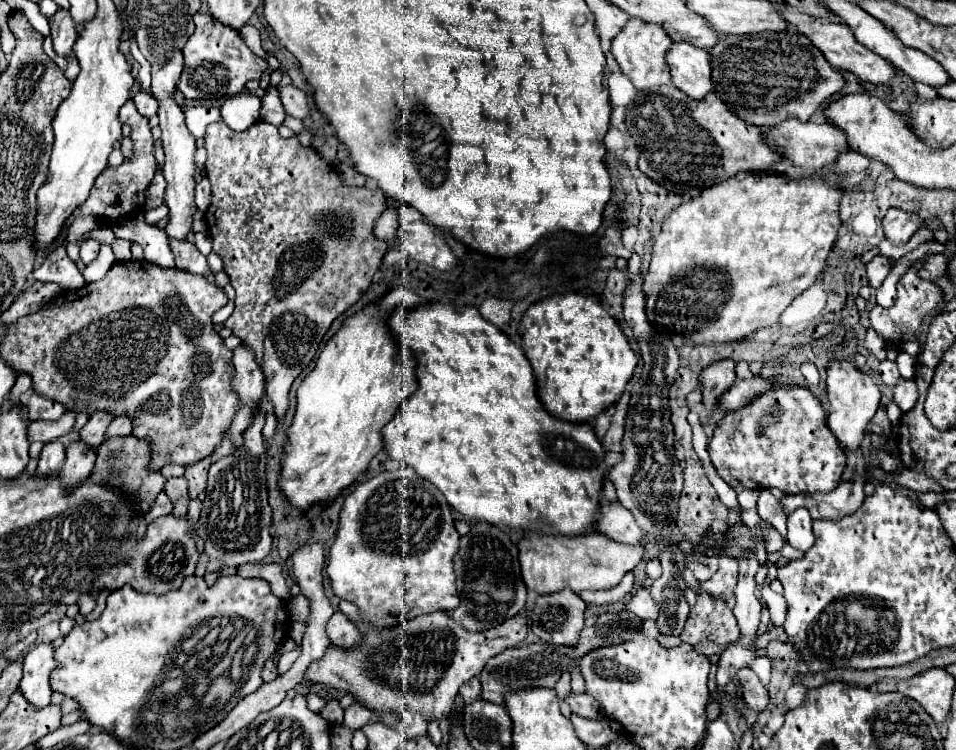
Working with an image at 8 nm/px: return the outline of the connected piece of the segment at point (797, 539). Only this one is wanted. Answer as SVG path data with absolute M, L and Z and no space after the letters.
M796 509L794 513L788 515L788 543L794 549L808 551L814 543L814 533L812 533L812 517L808 509Z

